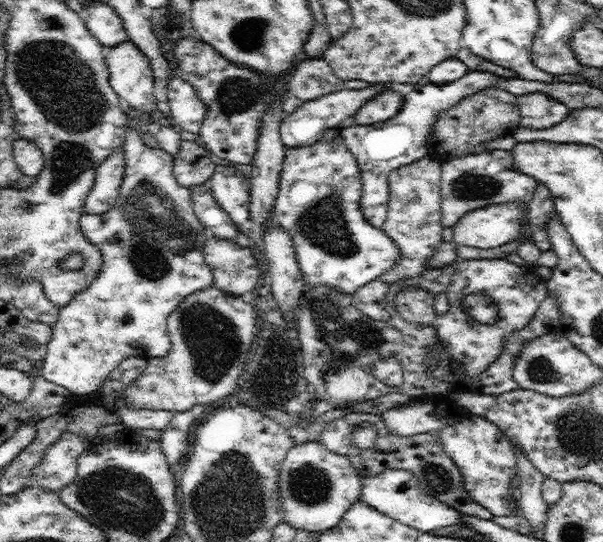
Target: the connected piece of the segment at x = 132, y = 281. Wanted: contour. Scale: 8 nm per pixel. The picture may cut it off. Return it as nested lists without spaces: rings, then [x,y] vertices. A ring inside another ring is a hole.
[[[133,121],[126,127],[126,141],[124,141],[120,150],[125,156],[125,174],[117,201],[108,212],[101,214],[97,219],[85,211],[80,219],[80,232],[102,253],[103,265],[101,271],[92,284],[89,284],[86,288],[81,288],[81,291],[75,294],[75,297],[64,308],[59,310],[59,319],[52,325],[52,336],[50,342],[48,342],[46,356],[43,358],[43,365],[40,366],[41,376],[45,380],[68,389],[70,394],[89,394],[100,391],[102,383],[106,381],[106,376],[109,376],[110,372],[113,372],[114,368],[128,357],[162,358],[166,356],[171,349],[171,340],[167,329],[169,314],[174,312],[181,300],[184,300],[193,292],[213,285],[214,277],[204,258],[204,242],[208,233],[206,227],[195,215],[190,189],[182,186],[173,176],[173,156],[160,147],[150,148],[146,146],[141,140],[141,135],[134,130]]]

